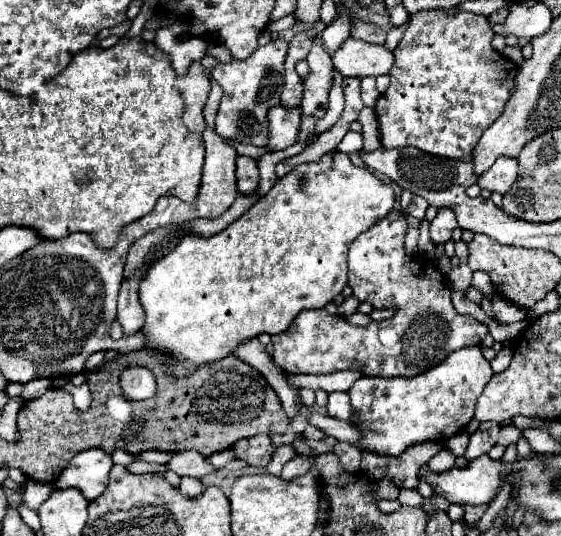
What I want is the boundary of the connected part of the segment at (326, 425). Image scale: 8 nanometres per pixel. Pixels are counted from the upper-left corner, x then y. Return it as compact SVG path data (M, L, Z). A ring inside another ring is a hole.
M312 414L310 424L320 426L328 436L334 436L336 440L348 442L352 446L354 446L354 442L360 440L360 434L356 434L356 428L350 422L344 422L344 420L334 420L334 418L328 418L328 416Z

